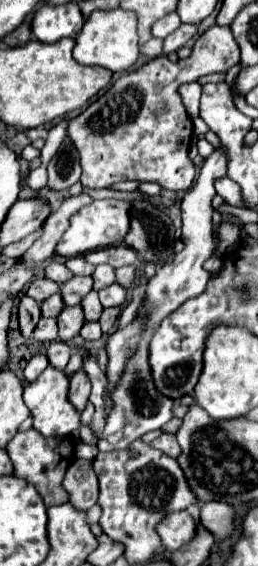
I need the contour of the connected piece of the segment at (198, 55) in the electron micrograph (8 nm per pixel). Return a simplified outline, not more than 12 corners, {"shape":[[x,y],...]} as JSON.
{"shape":[[230,29],[126,73],[68,125],[80,183],[188,191],[182,83],[240,61]]}

